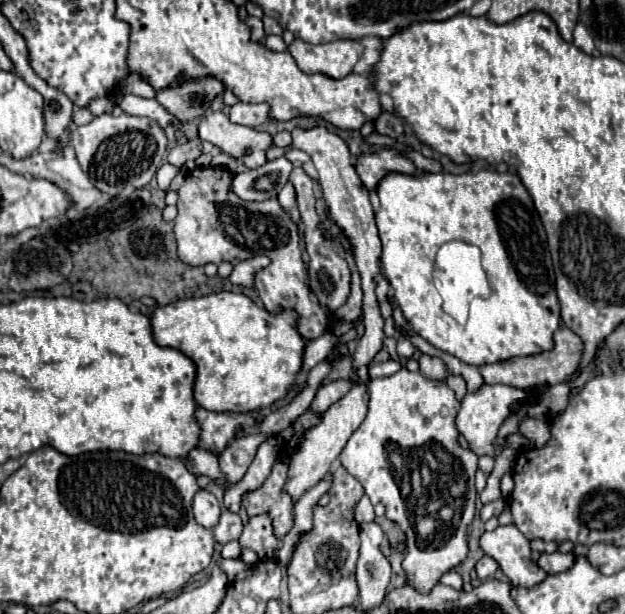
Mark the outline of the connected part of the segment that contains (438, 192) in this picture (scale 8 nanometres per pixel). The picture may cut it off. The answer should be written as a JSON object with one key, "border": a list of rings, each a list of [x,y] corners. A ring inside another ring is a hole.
{"border":[[[487,169],[475,175],[425,173],[421,177],[407,177],[403,173],[389,173],[379,183],[377,195],[381,201],[381,209],[375,213],[379,237],[383,241],[381,267],[393,287],[395,299],[401,305],[405,319],[417,335],[427,339],[433,347],[455,355],[459,361],[475,367],[503,363],[527,355],[539,355],[553,349],[553,333],[559,329],[561,323],[561,309],[555,293],[555,271],[547,247],[545,229],[535,211],[531,195],[517,175],[495,173]],[[449,241],[465,241],[479,247],[483,255],[481,263],[489,281],[489,291],[469,303],[469,315],[463,325],[459,325],[441,309],[443,299],[433,285],[435,255],[439,247]]]}

